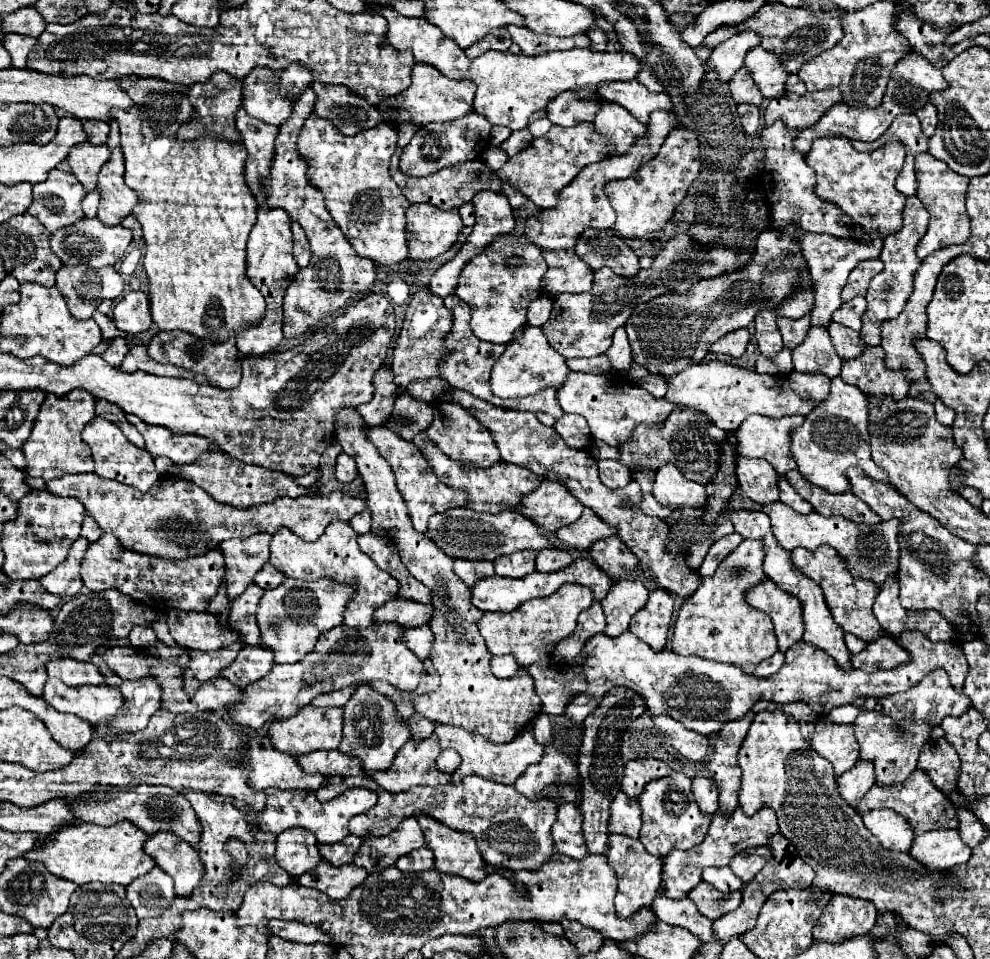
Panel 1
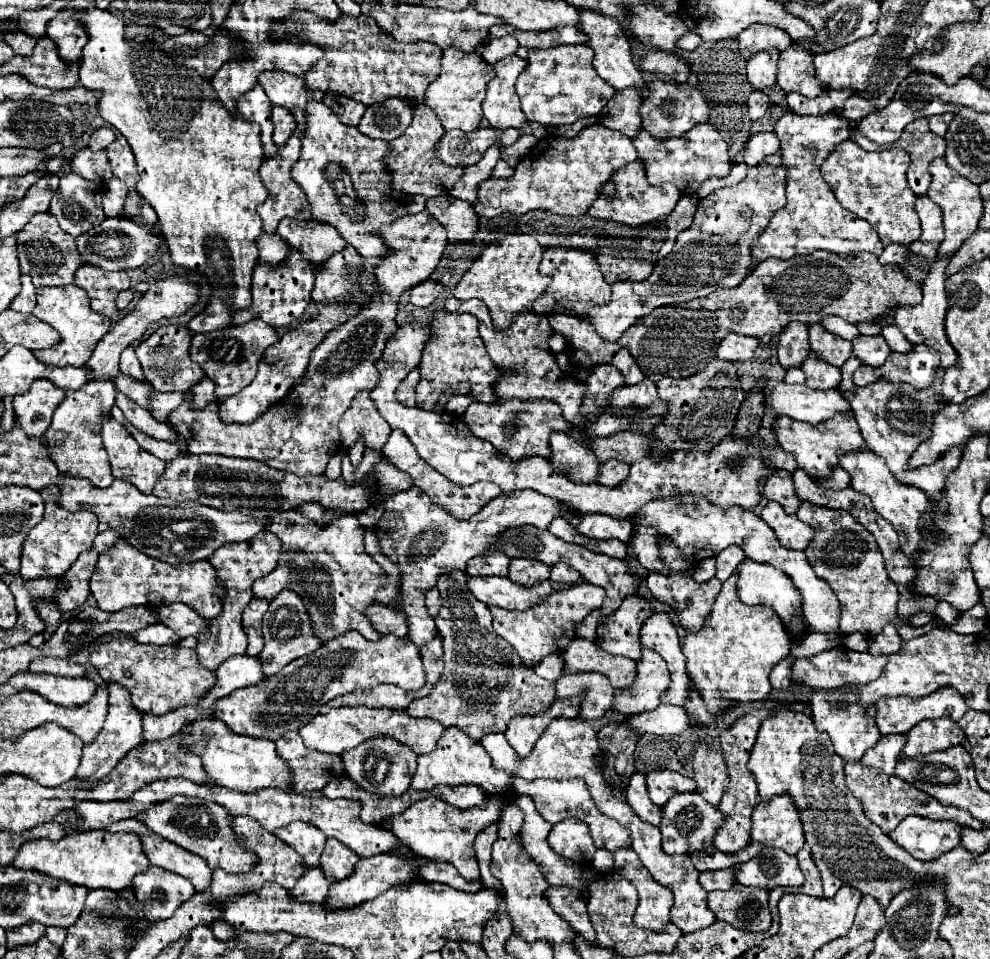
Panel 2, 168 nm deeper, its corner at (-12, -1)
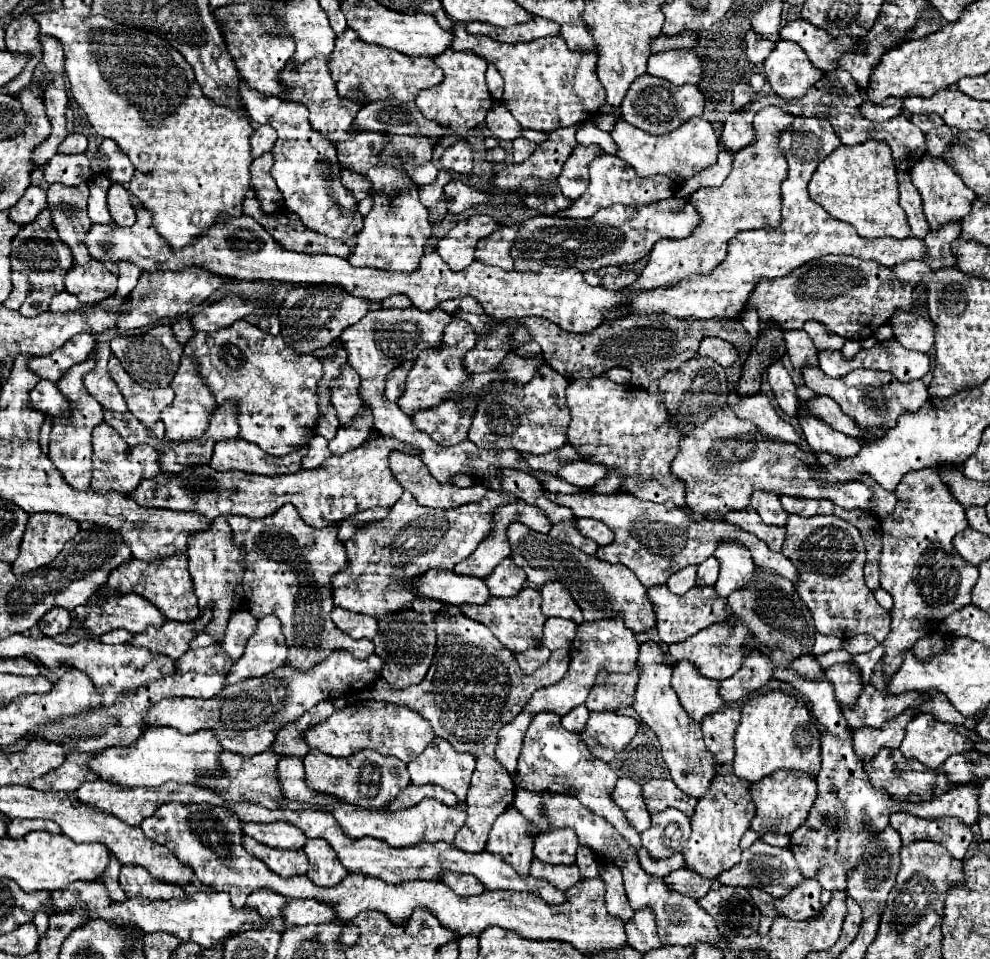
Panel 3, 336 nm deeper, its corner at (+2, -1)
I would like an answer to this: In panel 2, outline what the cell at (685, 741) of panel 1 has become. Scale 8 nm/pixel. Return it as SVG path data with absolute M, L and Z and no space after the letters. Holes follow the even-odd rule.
M659 705L655 711L643 711L629 719L629 725L637 729L639 735L655 733L655 735L681 735L693 731L687 713L675 705Z

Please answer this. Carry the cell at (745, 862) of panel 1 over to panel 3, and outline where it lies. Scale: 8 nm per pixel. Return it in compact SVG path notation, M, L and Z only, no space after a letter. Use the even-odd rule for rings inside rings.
M757 839L749 849L743 851L741 861L725 871L721 875L721 883L723 885L741 885L741 887L759 887L765 893L769 893L775 899L783 899L785 895L789 895L795 887L799 887L805 881L791 849L779 849L779 847L771 847L767 843L763 843L761 839Z

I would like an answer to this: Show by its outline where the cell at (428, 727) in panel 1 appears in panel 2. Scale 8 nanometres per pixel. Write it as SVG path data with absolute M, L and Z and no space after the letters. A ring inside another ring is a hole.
M361 705L361 707L337 707L337 709L331 709L327 715L315 715L307 725L299 729L299 735L309 749L317 749L321 753L341 755L343 751L349 751L371 737L389 735L409 745L417 755L425 755L435 749L443 729L445 727L435 719L415 719L415 717L409 717L405 711L385 709L385 707L371 709L371 707Z

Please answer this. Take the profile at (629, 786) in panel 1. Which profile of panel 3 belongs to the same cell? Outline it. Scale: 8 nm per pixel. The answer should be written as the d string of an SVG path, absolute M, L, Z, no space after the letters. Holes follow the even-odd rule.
M651 779L643 785L643 795L645 795L649 813L659 813L659 811L665 811L667 807L675 807L689 817L695 813L697 799L689 797L687 793L681 793L681 789L673 785L673 781Z

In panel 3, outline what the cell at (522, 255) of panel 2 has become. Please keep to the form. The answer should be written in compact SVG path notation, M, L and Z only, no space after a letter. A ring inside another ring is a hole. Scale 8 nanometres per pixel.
M499 227L493 235L483 237L475 249L475 257L481 263L503 267L505 271L513 269L513 259L509 257L509 245L515 237L515 227Z

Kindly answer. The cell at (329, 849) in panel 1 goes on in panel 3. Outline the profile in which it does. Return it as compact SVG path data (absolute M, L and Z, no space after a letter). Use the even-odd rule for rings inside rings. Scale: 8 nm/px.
M307 839L303 851L309 857L307 877L319 887L333 887L349 873L325 839Z

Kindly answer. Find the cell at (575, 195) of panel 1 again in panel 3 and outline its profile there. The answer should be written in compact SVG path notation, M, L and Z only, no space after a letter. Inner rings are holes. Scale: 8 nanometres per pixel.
M643 75L637 77L633 81L633 85L629 87L623 103L621 103L621 111L623 111L623 119L627 121L627 117L645 117L645 119L653 119L653 117L665 117L665 131L675 129L677 125L685 123L689 117L693 115L701 115L705 109L705 97L701 93L701 89L697 85L673 85L667 79L657 79L651 75ZM647 77L647 79L643 79ZM669 123L669 127L667 127Z

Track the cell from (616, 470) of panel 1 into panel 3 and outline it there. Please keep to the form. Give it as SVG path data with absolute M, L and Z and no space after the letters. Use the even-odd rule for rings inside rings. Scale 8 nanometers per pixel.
M571 461L565 463L563 467L559 467L557 477L561 477L563 481L579 487L579 489L591 489L593 485L597 485L603 477L605 477L605 469L601 469L601 465L589 465L587 461Z

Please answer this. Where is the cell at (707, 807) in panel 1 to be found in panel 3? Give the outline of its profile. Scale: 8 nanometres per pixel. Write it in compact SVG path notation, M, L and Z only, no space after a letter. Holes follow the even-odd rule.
M649 641L639 647L637 667L641 669L641 677L637 683L633 709L637 711L641 721L647 723L649 729L653 729L653 733L657 735L661 743L661 757L671 773L673 783L683 793L699 799L709 791L711 779L715 777L715 759L713 759L713 753L709 753L709 749L703 743L699 723L695 723L691 717L685 717L685 711L681 709L677 695L673 693L673 687L671 687L671 669L669 665L663 665L661 657L663 657L663 651L657 643Z

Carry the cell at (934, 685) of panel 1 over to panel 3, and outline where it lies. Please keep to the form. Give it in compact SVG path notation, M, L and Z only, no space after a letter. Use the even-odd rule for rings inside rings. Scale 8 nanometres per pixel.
M867 683L863 691L857 697L857 703L853 707L845 707L845 719L849 721L851 729L857 729L861 725L869 727L879 727L899 713L903 713L907 707L921 705L927 701L927 697L919 693L901 693L901 695L891 695L879 691L875 685Z

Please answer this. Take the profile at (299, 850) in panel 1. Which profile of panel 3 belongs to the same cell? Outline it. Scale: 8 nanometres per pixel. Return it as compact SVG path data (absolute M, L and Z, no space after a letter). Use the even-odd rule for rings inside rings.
M241 823L241 829L245 835L253 837L255 841L267 845L267 847L275 847L275 849L301 849L307 841L307 837L301 833L301 829L297 829L291 823Z

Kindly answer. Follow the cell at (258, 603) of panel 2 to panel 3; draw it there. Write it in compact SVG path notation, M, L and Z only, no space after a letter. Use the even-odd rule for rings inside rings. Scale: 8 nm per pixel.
M235 611L229 617L221 647L233 661L237 661L243 655L249 637L255 633L255 627L257 627L257 619L249 611Z

